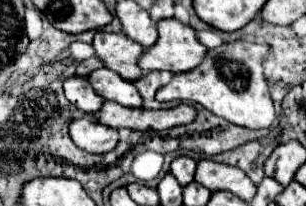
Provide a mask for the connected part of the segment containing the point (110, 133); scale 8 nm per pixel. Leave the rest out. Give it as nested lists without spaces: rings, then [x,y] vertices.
[[[83,113],[81,117],[73,119],[69,125],[69,135],[77,147],[97,155],[115,149],[119,141],[117,131],[99,123],[95,113]]]

